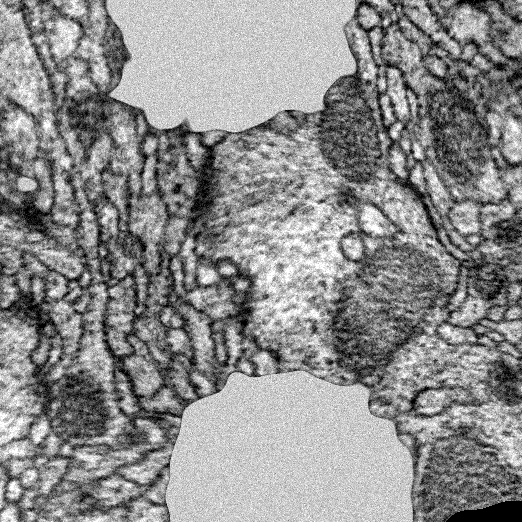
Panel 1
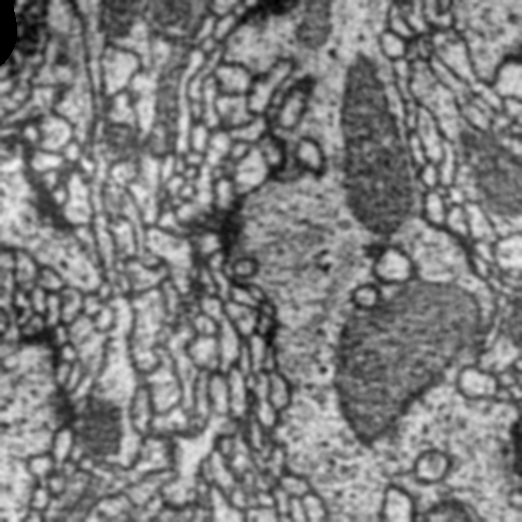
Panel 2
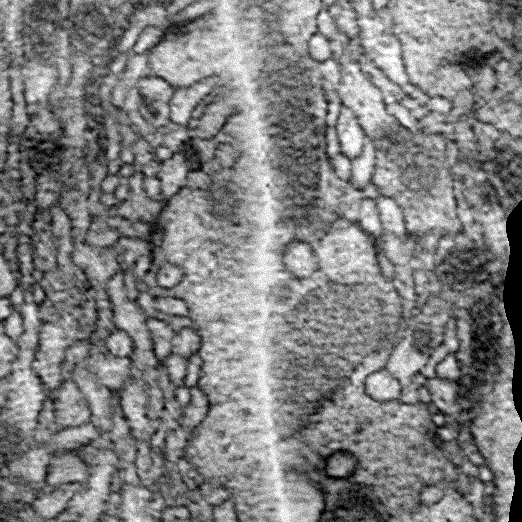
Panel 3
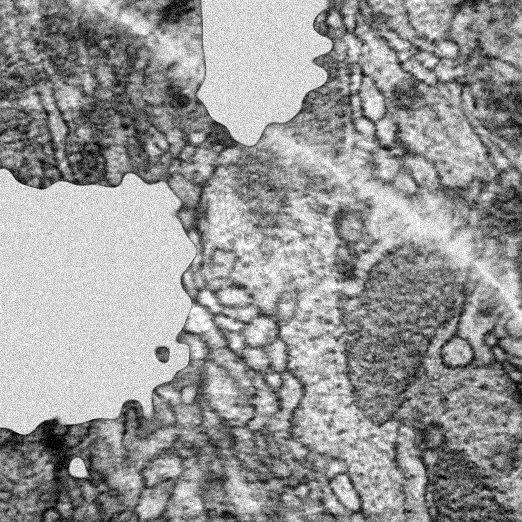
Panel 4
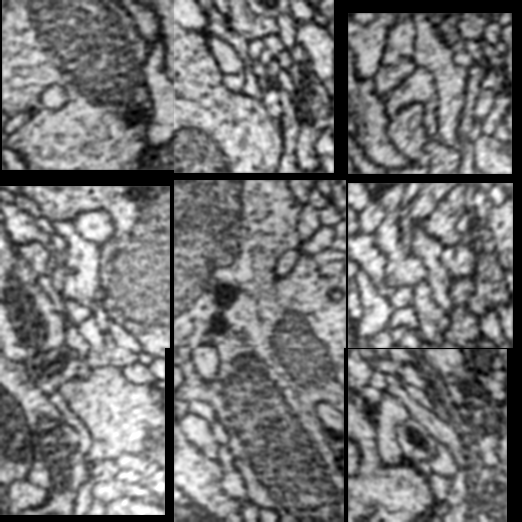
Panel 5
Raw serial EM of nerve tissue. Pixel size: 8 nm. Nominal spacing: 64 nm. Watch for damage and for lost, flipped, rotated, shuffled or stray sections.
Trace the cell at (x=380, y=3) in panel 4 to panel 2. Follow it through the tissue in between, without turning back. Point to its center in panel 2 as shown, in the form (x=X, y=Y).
(x=449, y=46)

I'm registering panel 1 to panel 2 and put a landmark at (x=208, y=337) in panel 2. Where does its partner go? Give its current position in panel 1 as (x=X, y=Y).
(x=176, y=331)

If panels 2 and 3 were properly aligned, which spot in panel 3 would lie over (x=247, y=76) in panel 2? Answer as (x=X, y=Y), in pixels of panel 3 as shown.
(x=169, y=89)

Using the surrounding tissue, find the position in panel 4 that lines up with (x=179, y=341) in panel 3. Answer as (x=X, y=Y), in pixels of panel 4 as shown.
(x=254, y=331)

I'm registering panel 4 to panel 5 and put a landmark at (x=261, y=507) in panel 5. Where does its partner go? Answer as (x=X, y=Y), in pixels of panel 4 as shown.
(x=339, y=28)

